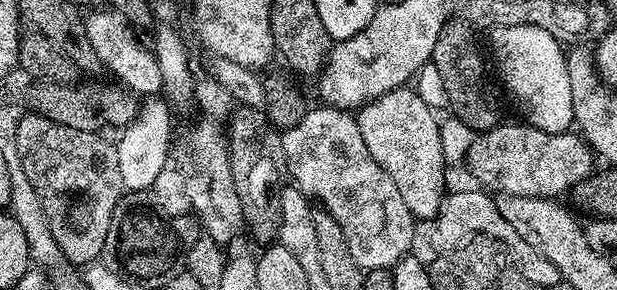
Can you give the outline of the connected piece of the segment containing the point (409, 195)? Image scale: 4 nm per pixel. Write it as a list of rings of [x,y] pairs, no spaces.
[[[413,87],[394,88],[357,109],[356,119],[368,154],[396,182],[400,198],[415,221],[433,221],[441,208],[446,187],[446,152],[442,149],[442,132],[438,129],[435,109],[422,101]]]

